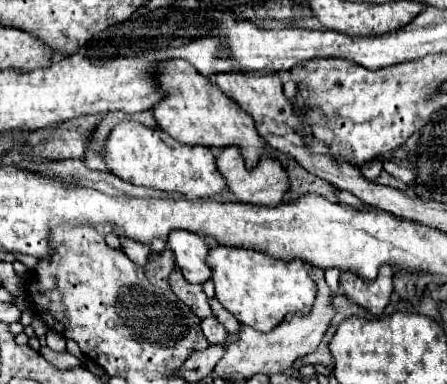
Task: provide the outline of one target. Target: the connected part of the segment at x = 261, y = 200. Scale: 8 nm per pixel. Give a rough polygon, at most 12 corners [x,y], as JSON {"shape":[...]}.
{"shape":[[238,147],[216,159],[242,203],[278,205],[290,179],[278,157],[246,167]]}

